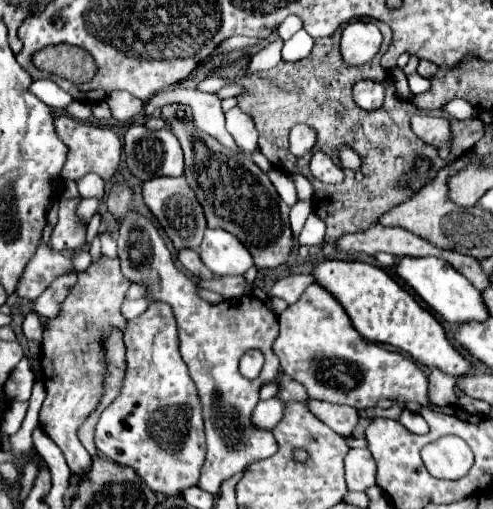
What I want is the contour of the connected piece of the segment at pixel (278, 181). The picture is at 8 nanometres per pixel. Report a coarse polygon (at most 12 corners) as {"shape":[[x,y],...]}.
{"shape":[[279,168],[267,172],[269,180],[277,188],[289,206],[297,202],[293,192],[293,178]]}

